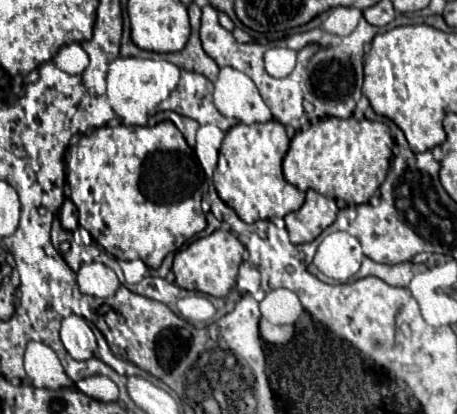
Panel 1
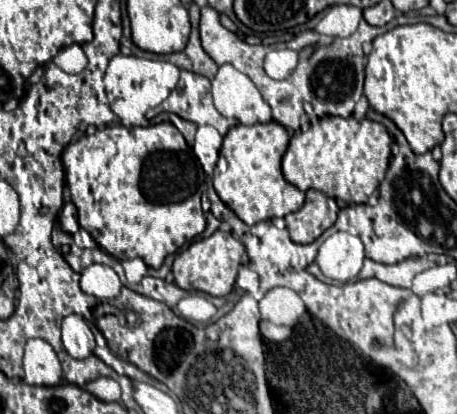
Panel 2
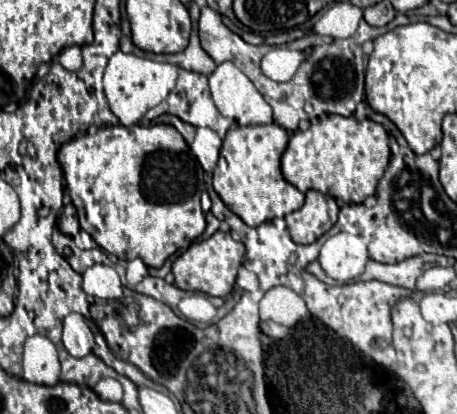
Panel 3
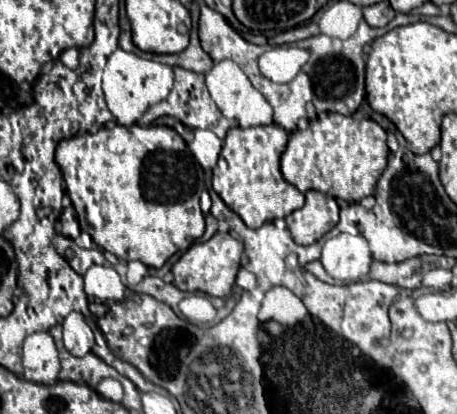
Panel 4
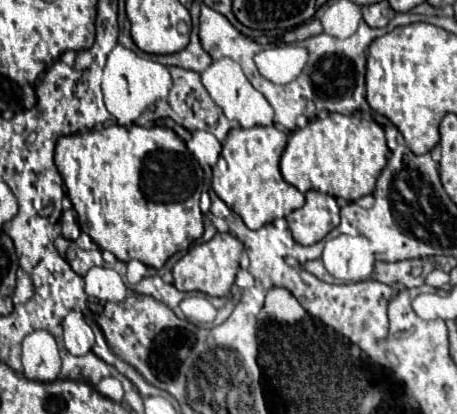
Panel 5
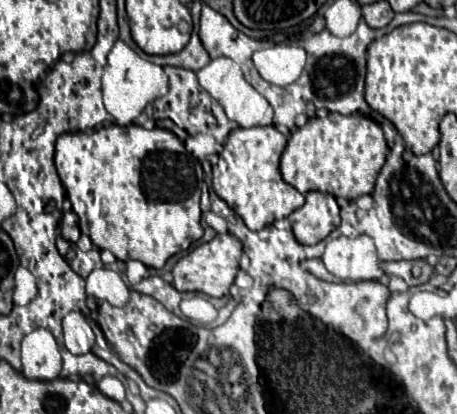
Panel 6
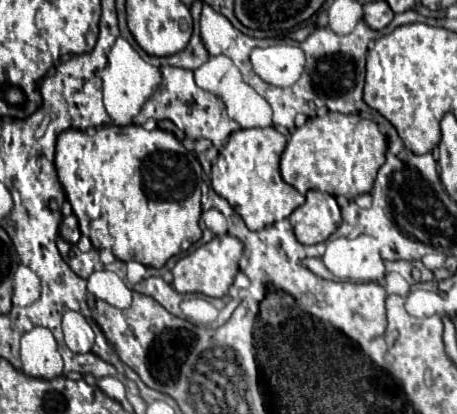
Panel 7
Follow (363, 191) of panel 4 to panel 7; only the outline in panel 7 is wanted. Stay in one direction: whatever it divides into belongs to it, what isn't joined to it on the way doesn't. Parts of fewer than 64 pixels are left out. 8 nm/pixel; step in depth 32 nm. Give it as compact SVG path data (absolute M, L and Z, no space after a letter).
M328 112L322 118L310 118L302 128L292 132L280 158L280 174L300 194L320 190L332 196L356 198L372 190L376 172L384 164L384 154L386 136L374 122L358 114Z

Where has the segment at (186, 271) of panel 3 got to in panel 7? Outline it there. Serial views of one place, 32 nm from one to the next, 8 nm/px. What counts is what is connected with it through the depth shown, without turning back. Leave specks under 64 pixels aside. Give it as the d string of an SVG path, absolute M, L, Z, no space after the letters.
M222 234L222 236L214 236L208 244L202 244L198 250L194 250L192 254L180 258L176 262L176 266L172 268L174 274L174 282L172 286L182 292L182 294L190 294L190 292L198 292L210 298L222 298L228 294L228 288L234 282L234 276L238 274L238 262L242 256L242 242L230 234Z

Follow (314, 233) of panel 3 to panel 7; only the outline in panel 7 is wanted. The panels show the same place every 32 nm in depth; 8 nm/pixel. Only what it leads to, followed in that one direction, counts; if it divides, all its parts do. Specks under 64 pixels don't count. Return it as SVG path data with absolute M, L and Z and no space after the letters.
M310 190L306 194L306 204L290 214L290 224L296 238L302 244L312 246L328 240L330 234L334 234L342 224L342 216L336 200L330 194Z

